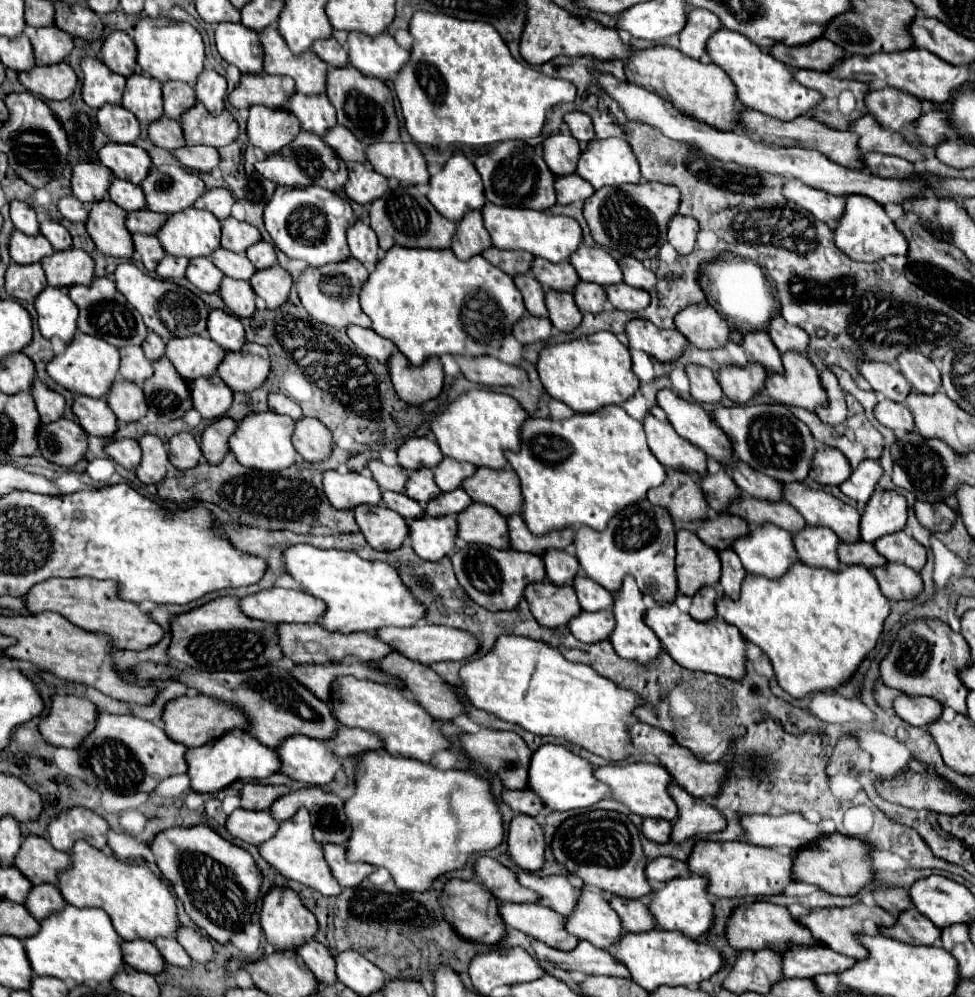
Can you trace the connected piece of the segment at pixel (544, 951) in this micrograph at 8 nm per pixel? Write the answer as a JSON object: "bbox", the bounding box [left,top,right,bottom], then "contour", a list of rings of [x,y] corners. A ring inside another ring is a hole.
{"bbox":[532,941,630,979],"contour":[[[532,941],[538,961],[550,961],[552,965],[566,971],[582,971],[586,975],[612,975],[630,979],[626,965],[616,961],[608,951],[594,947],[588,941],[580,941],[572,951],[556,951],[540,941]]]}

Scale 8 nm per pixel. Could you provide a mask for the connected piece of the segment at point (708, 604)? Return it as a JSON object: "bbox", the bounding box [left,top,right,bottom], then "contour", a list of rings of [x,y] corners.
{"bbox":[688,585,718,621],"contour":[[[706,585],[692,597],[692,607],[688,613],[696,621],[712,619],[716,615],[716,599],[718,599],[718,593],[710,585]]]}

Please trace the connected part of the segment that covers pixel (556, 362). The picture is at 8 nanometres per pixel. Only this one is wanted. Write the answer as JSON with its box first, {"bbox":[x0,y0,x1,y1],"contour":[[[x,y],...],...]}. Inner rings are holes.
{"bbox":[538,331,638,411],"contour":[[[600,331],[572,339],[570,343],[544,345],[538,353],[538,377],[544,391],[566,403],[572,411],[598,411],[606,405],[620,405],[638,391],[638,377],[632,373],[632,359],[614,333]]]}

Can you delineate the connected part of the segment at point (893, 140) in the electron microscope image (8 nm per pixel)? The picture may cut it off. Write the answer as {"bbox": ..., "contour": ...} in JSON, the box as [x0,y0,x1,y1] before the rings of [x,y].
{"bbox":[852,115,924,165],"contour":[[[866,115],[858,121],[854,121],[852,129],[856,135],[860,135],[860,151],[870,153],[886,153],[886,155],[898,155],[906,161],[910,161],[912,165],[922,165],[924,155],[912,147],[910,143],[904,141],[904,137],[900,133],[894,133],[890,129],[884,129],[872,115]]]}

